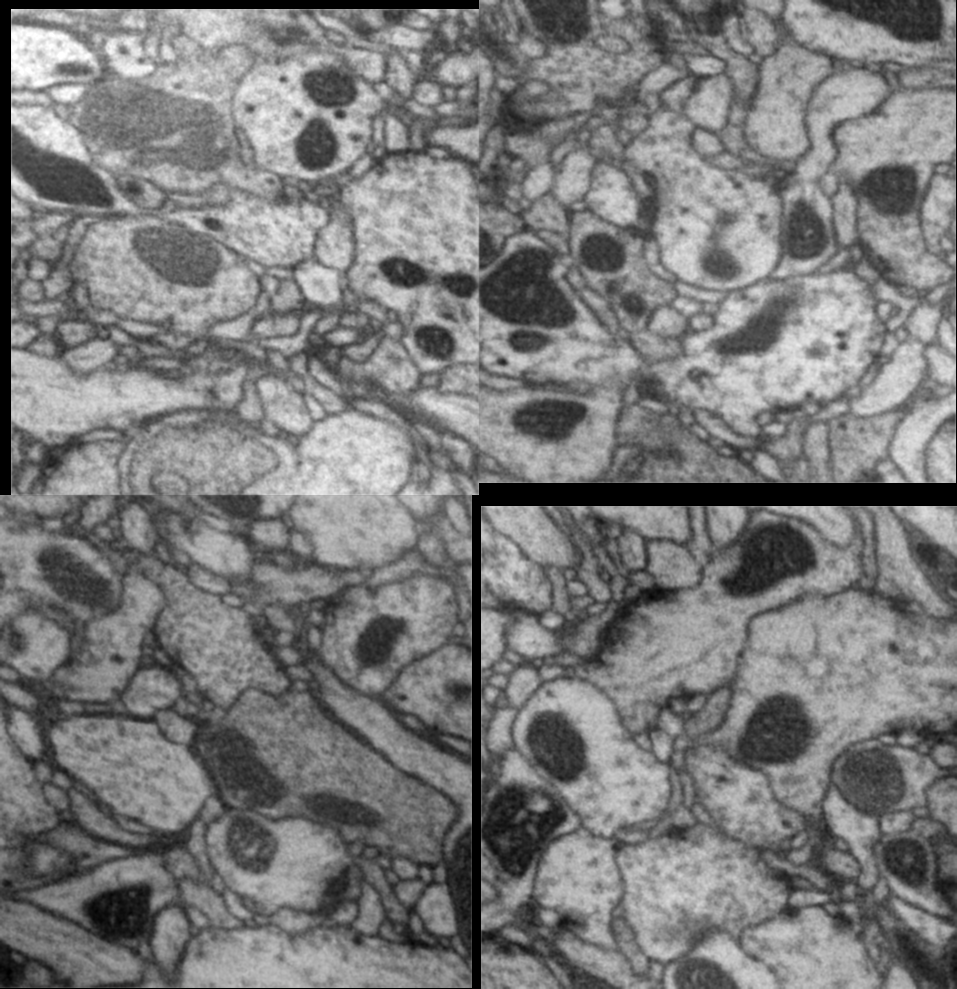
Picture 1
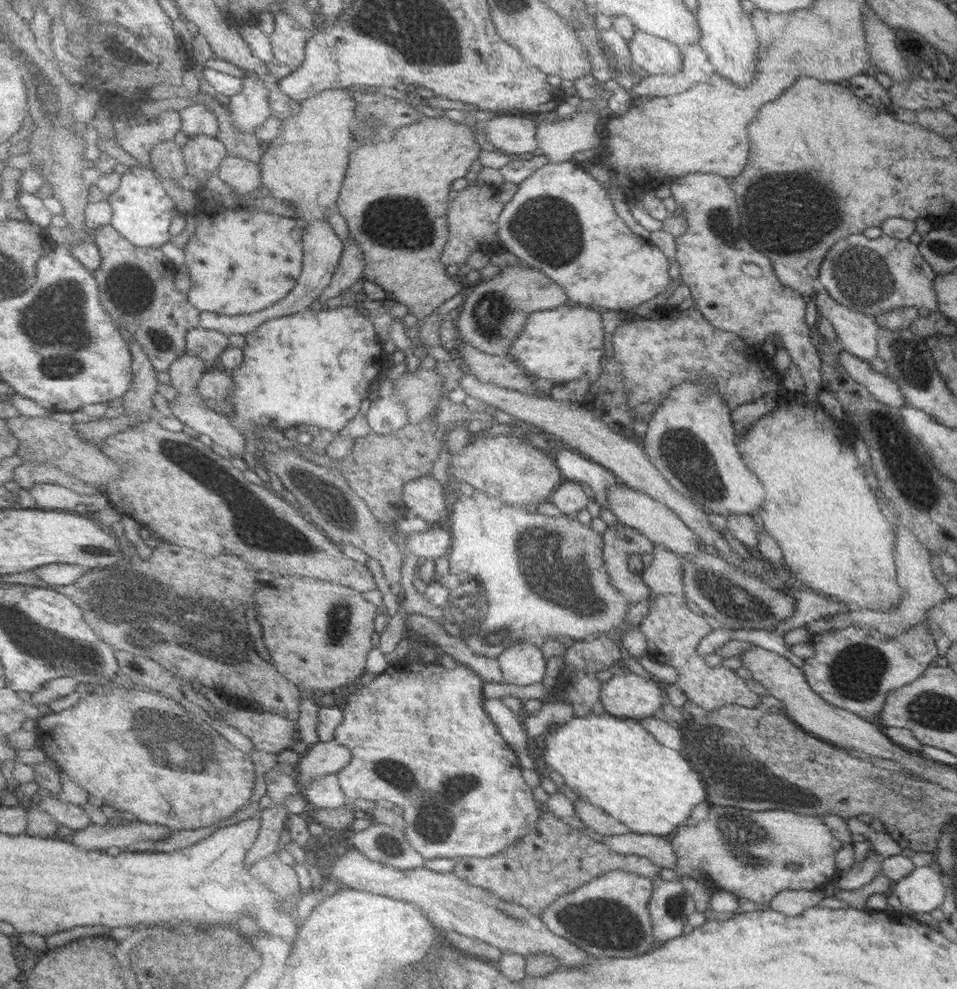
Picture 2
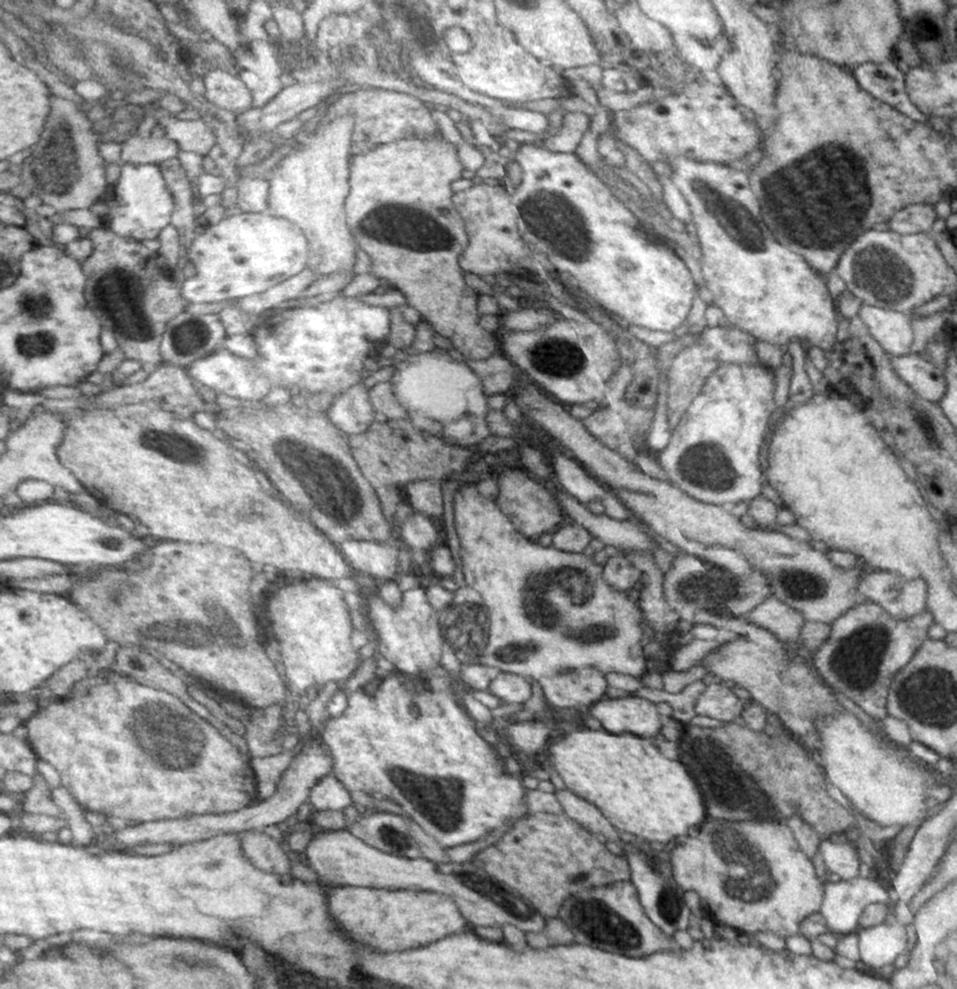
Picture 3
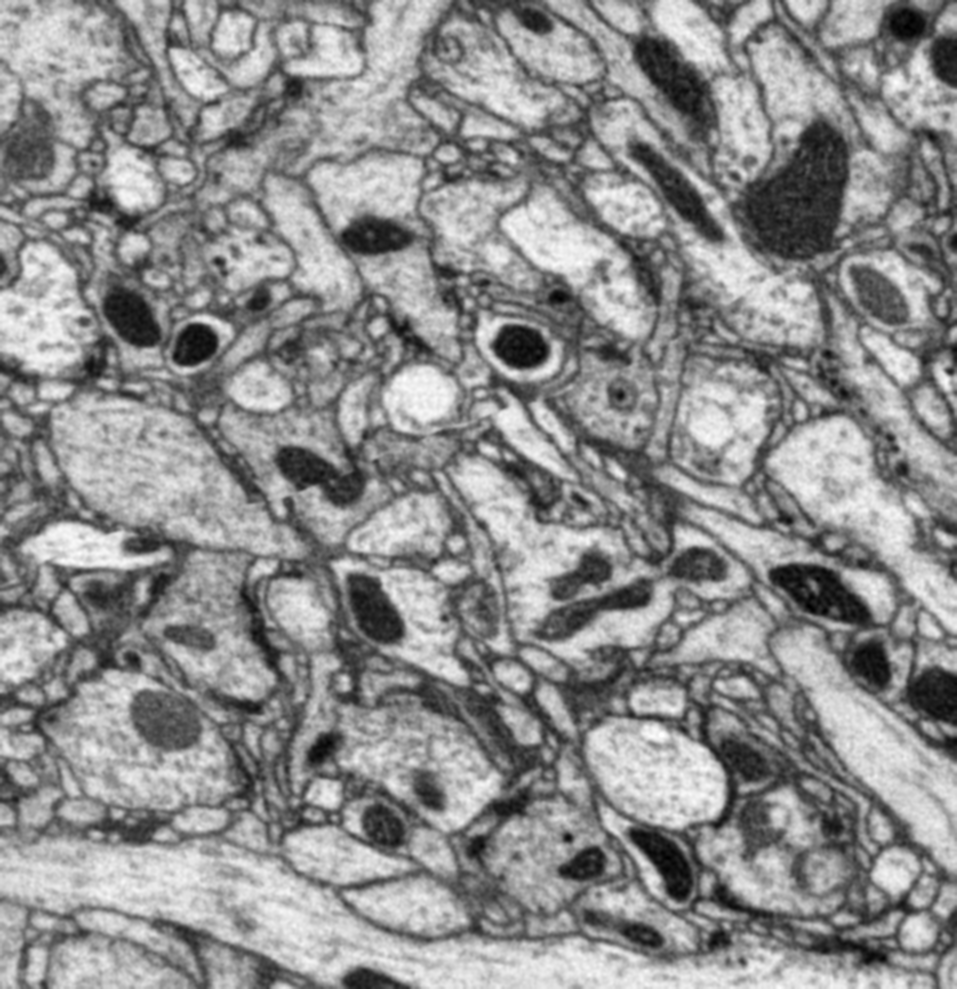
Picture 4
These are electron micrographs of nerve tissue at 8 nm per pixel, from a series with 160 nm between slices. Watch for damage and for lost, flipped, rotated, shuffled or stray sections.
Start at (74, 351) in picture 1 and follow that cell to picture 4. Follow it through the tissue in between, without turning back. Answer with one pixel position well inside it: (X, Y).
(194, 821)

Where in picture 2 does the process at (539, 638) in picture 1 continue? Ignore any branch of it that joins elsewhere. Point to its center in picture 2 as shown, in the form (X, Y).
(512, 135)

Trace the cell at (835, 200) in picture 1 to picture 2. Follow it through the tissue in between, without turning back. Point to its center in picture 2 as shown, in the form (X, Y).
(351, 269)

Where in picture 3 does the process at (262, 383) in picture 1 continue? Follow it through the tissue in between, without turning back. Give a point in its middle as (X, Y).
(265, 851)

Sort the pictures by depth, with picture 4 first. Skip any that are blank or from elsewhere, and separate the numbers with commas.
4, 3, 2, 1

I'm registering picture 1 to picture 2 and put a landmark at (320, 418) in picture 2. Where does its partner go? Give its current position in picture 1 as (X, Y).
(807, 391)

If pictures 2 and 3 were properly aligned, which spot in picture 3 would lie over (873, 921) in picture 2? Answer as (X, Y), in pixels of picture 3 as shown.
(841, 967)

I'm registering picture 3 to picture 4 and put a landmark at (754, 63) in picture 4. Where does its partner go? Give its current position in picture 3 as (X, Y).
(769, 55)

